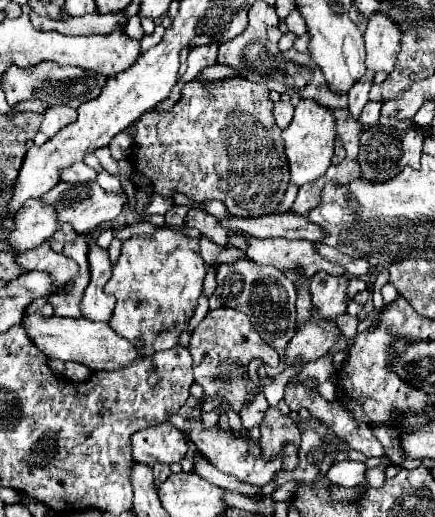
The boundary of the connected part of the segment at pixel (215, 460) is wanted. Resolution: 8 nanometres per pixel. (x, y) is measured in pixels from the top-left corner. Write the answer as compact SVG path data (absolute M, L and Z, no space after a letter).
M190 396L186 400L186 404L174 412L168 420L182 432L188 434L188 438L196 444L198 452L210 462L214 464L220 472L226 472L226 474L232 474L236 476L238 480L242 482L248 482L248 484L256 484L256 486L264 486L268 482L272 482L276 478L276 474L282 470L282 456L276 456L272 460L266 460L262 454L260 456L252 456L250 454L250 444L256 444L260 446L258 442L252 442L248 432L242 430L240 434L234 434L230 428L222 428L220 424L216 426L204 426L202 424L202 418L200 418L200 412L202 412L202 400L196 400L194 396Z

